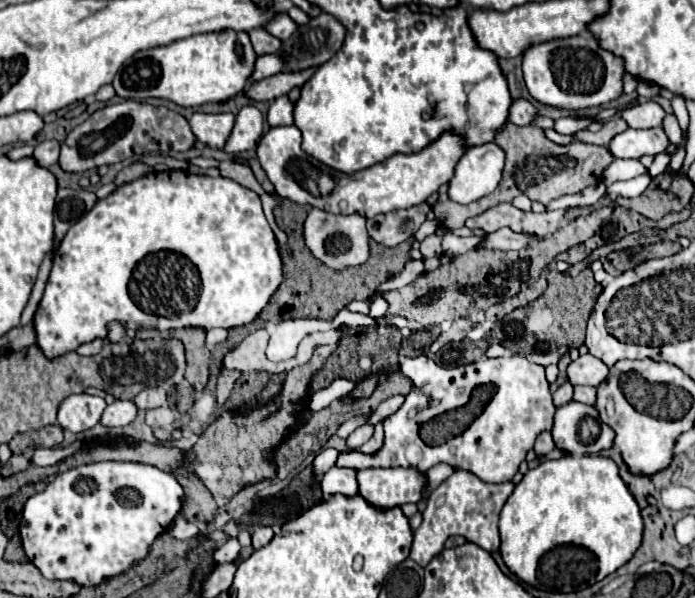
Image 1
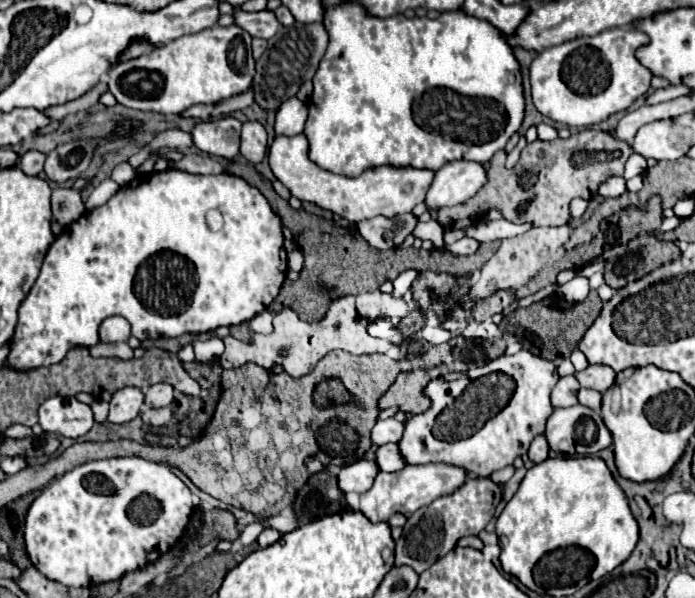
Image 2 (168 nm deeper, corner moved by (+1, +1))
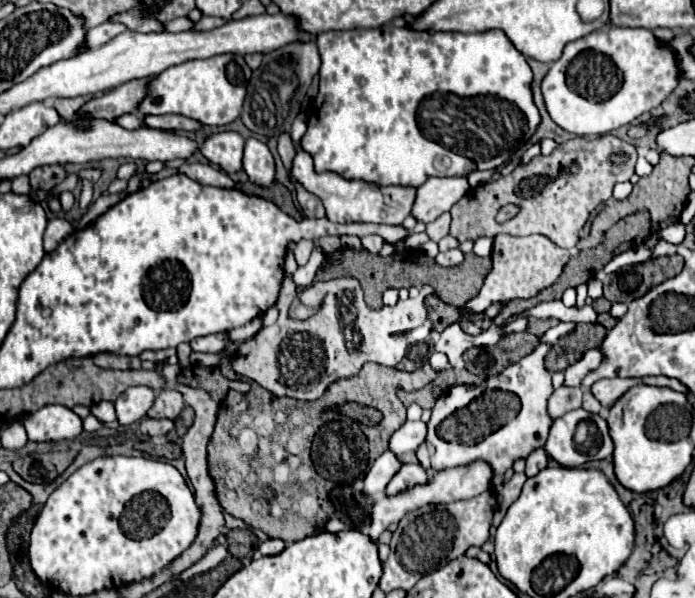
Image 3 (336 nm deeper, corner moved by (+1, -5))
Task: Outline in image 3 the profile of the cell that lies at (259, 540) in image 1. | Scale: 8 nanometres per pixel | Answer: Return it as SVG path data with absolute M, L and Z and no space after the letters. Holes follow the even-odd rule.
M270 538L270 540L266 540L266 542L262 542L260 544L260 552L264 554L264 556L274 556L274 554L280 554L282 550L286 548L286 544L282 542L282 540L276 540L276 538Z

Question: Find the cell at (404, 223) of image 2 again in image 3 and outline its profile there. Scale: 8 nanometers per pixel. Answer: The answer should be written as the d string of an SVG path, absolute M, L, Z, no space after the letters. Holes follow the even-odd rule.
M372 234L372 236L364 236L364 238L362 238L362 244L364 244L364 248L366 248L368 252L378 254L378 252L380 252L380 248L382 248L382 244L384 244L384 240L382 240L380 236Z

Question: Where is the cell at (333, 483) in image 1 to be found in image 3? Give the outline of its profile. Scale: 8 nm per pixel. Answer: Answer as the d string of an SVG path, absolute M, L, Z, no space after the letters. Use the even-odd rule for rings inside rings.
M390 450L376 458L374 466L370 468L370 472L364 478L364 494L368 496L370 502L384 496L384 488L390 482L390 478L398 472L398 466L402 466L402 462Z

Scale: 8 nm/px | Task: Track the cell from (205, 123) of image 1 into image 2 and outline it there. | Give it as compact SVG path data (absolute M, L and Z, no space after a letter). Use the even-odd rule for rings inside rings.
M232 116L212 120L212 122L200 122L192 130L194 146L210 156L232 160L238 154L240 128L242 122L238 122Z

